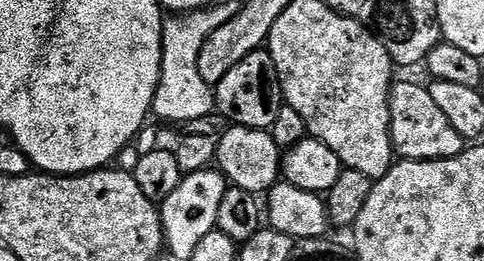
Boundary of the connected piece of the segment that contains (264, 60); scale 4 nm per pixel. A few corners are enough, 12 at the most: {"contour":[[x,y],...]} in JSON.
{"contour":[[266,49],[214,87],[229,124],[267,131],[286,106]]}

